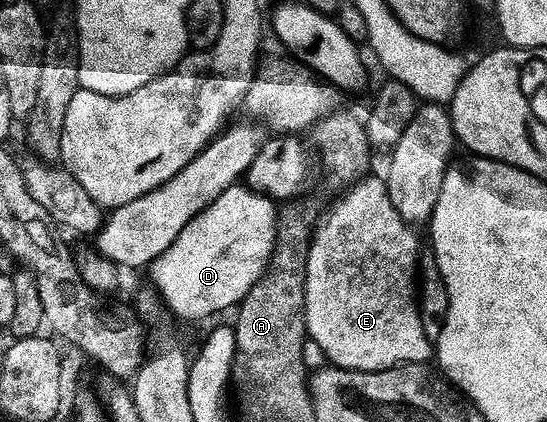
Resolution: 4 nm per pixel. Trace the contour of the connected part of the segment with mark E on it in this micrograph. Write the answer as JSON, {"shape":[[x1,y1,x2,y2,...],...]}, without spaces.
{"shape":[[366,176,344,194,345,197,316,226,315,236,309,242,309,258,305,264,305,327,308,336,329,356,328,360,339,369,358,369,359,371,379,371,392,365,403,365,406,361,428,362,431,357,431,343,423,331,423,323,419,319,417,299,419,296,419,244,418,230,409,225,395,211,394,204,387,195,387,187,380,176]]}

